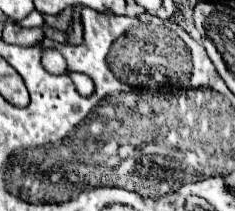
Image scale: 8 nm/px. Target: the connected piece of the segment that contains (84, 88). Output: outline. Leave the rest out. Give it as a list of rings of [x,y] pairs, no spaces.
[[[72,72],[70,73],[70,77],[73,80],[77,91],[82,96],[88,96],[94,92],[94,83],[92,79],[85,74]]]

